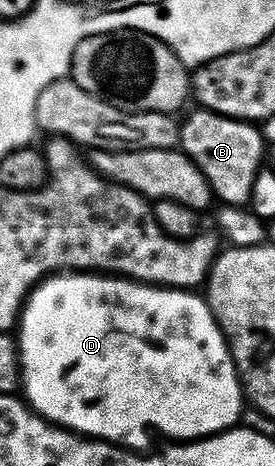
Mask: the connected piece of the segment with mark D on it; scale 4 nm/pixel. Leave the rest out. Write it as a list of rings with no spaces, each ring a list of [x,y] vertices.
[[[64,272],[47,276],[41,284],[34,285],[20,309],[16,343],[20,361],[20,388],[21,391],[26,391],[25,403],[51,424],[57,424],[83,437],[113,442],[130,450],[142,450],[147,447],[146,428],[155,428],[156,431],[170,436],[166,438],[173,438],[178,442],[189,442],[212,436],[215,432],[225,432],[239,423],[238,415],[242,412],[242,404],[244,405],[244,389],[234,367],[234,359],[230,357],[230,346],[226,337],[214,321],[210,305],[197,291],[164,288],[120,276],[92,272]]]

